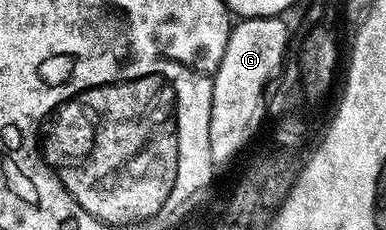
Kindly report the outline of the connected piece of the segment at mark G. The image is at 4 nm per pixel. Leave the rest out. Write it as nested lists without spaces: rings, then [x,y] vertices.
[[[257,16],[240,19],[232,27],[225,54],[215,66],[211,95],[211,148],[220,159],[231,155],[247,137],[255,140],[258,128],[263,122],[265,124],[267,101],[263,97],[272,83],[270,73],[277,66],[284,67],[279,60],[279,53],[283,54],[289,49],[285,21],[277,16]]]

